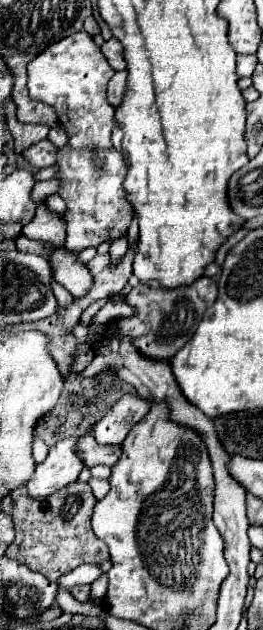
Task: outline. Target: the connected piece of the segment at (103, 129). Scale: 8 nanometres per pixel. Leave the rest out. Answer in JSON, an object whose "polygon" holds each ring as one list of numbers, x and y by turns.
{"polygon":[[76,33,70,37,64,37,60,43,54,43,48,47,48,51,40,53,30,65,28,65,28,91,32,99,48,103,54,107,58,115,58,123,68,135,66,147,58,149,58,173,56,179,60,181,58,195,66,201,66,213,62,219,66,221,66,243,68,251,82,251,86,247,98,247,104,241,116,241,118,237,124,237,128,233,130,221,132,221,132,205,126,199,122,181,126,175,126,163,122,153,118,153,112,147,110,135,114,129,114,107,108,105,106,99,106,83,114,75,112,67,108,67,100,47,92,41,88,33]]}

